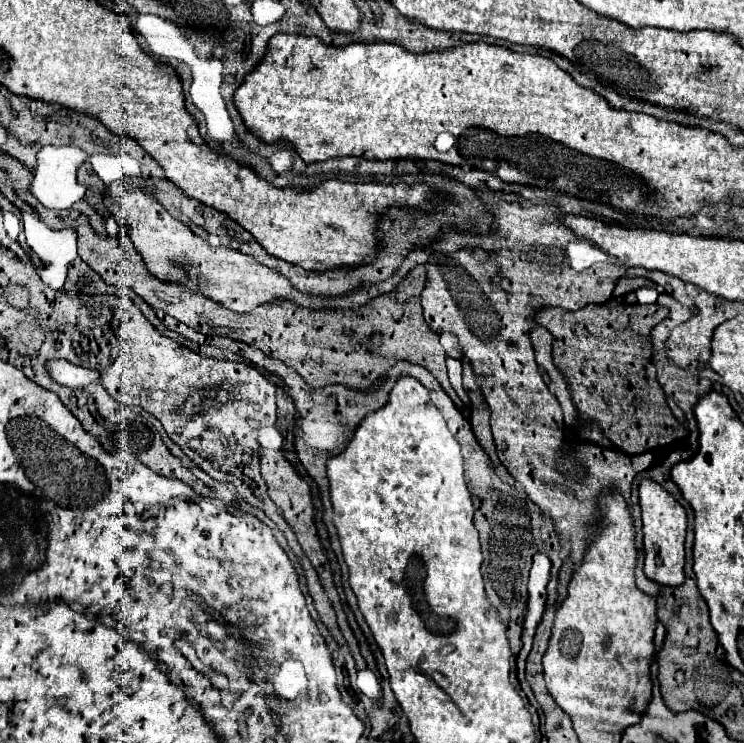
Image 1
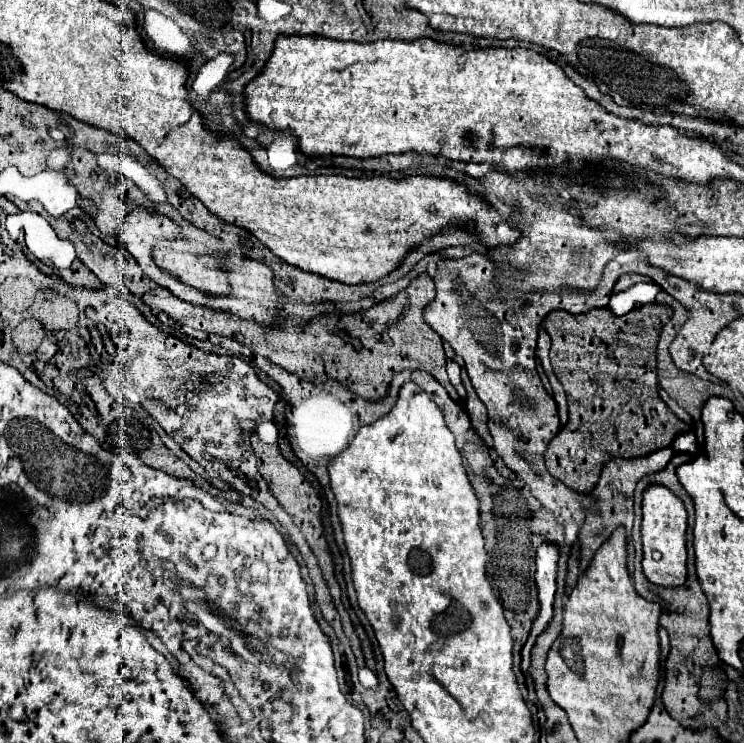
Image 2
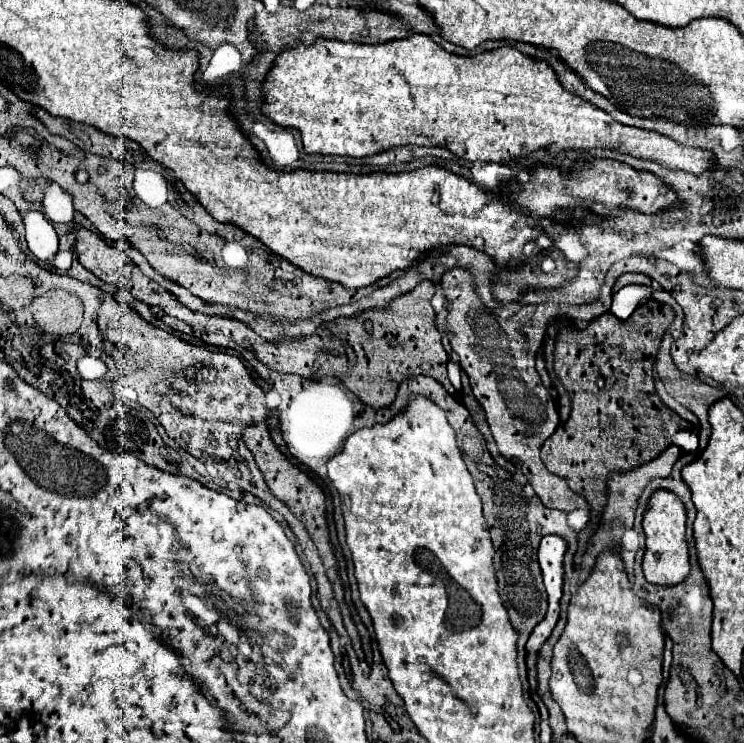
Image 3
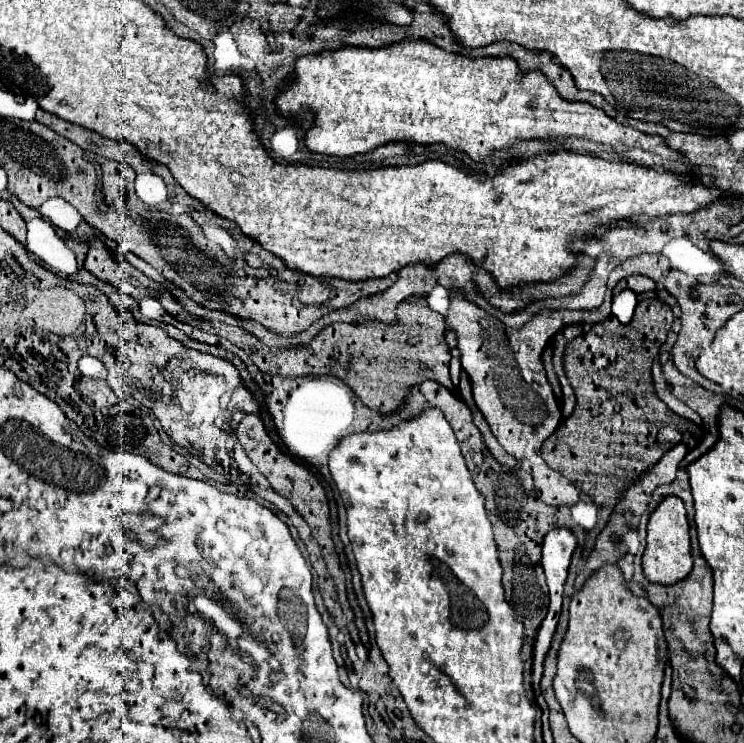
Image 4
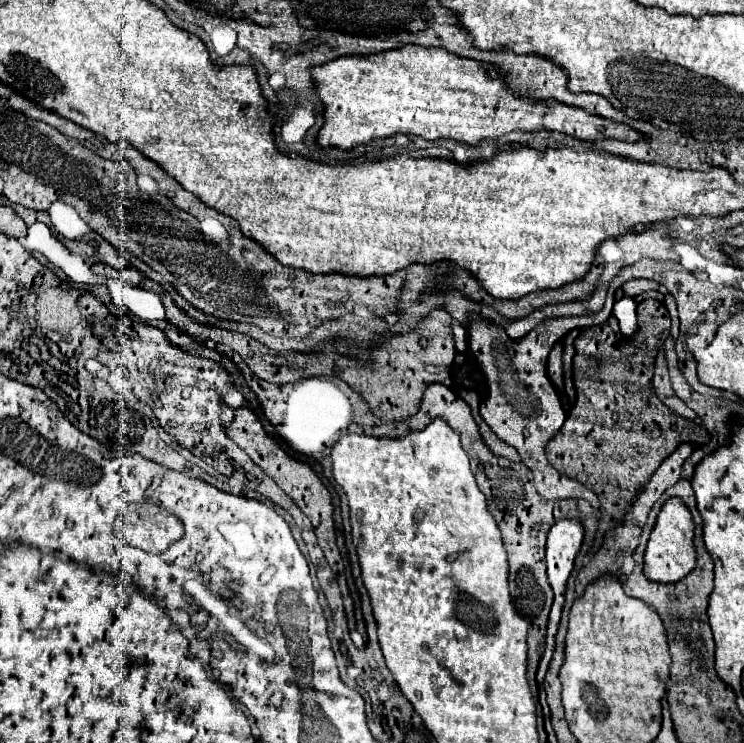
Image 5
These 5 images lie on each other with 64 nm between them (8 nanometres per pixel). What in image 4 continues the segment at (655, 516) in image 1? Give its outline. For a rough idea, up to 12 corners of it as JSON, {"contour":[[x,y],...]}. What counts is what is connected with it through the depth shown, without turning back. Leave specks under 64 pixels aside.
{"contour":[[678,496],[648,522],[644,576],[674,584],[690,574],[690,526]]}

